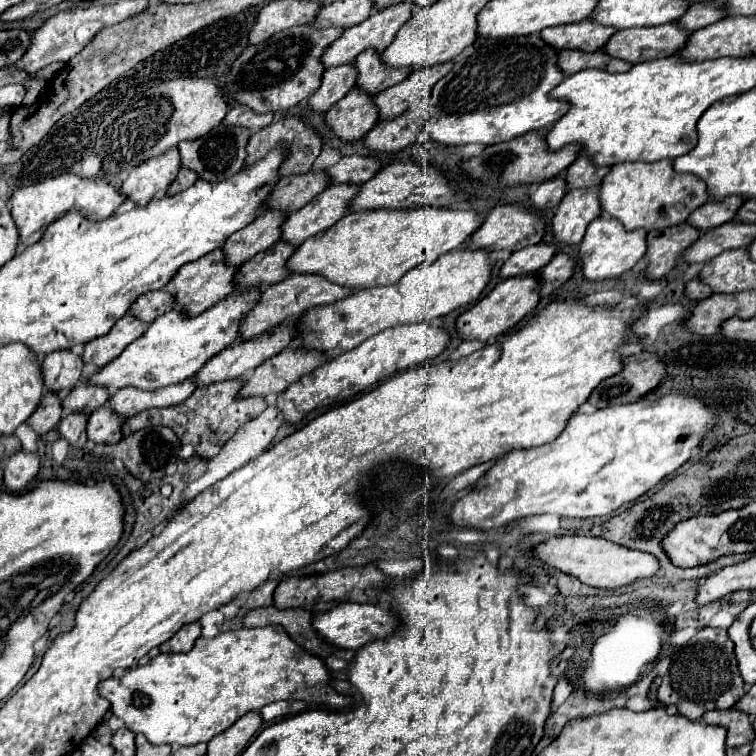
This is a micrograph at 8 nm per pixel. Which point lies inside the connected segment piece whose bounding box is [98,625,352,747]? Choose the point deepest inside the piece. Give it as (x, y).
(186, 698)

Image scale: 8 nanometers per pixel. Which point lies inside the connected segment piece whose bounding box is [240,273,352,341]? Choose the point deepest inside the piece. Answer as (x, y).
(284, 302)

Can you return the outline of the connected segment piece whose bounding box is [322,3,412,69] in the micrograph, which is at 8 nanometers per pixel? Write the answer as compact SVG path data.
M398 3L398 5L392 5L392 7L386 7L378 13L372 13L366 21L354 25L352 29L346 29L334 43L330 43L324 53L322 53L322 65L324 69L330 69L330 67L338 67L338 65L346 65L346 63L352 63L356 59L358 53L366 51L366 49L374 49L376 53L384 51L384 47L388 47L388 43L392 43L396 31L412 17L412 5L410 3Z

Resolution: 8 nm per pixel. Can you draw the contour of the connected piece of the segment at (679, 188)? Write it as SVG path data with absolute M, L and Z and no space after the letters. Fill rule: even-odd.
M672 161L660 163L620 163L620 167L612 167L610 173L602 179L600 185L600 209L602 215L608 215L624 225L626 231L644 229L644 231L664 231L676 227L686 221L686 217L708 201L708 193L704 193L704 183L694 175L680 175L672 171Z

